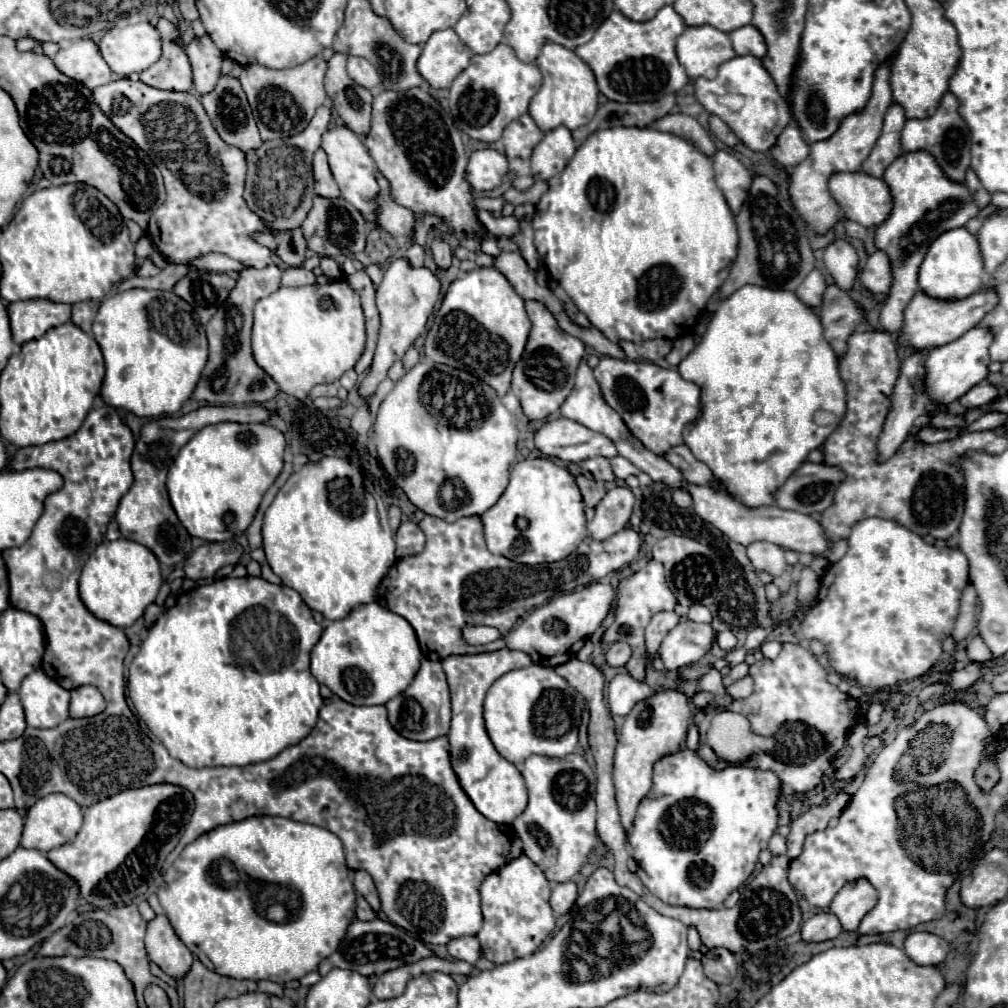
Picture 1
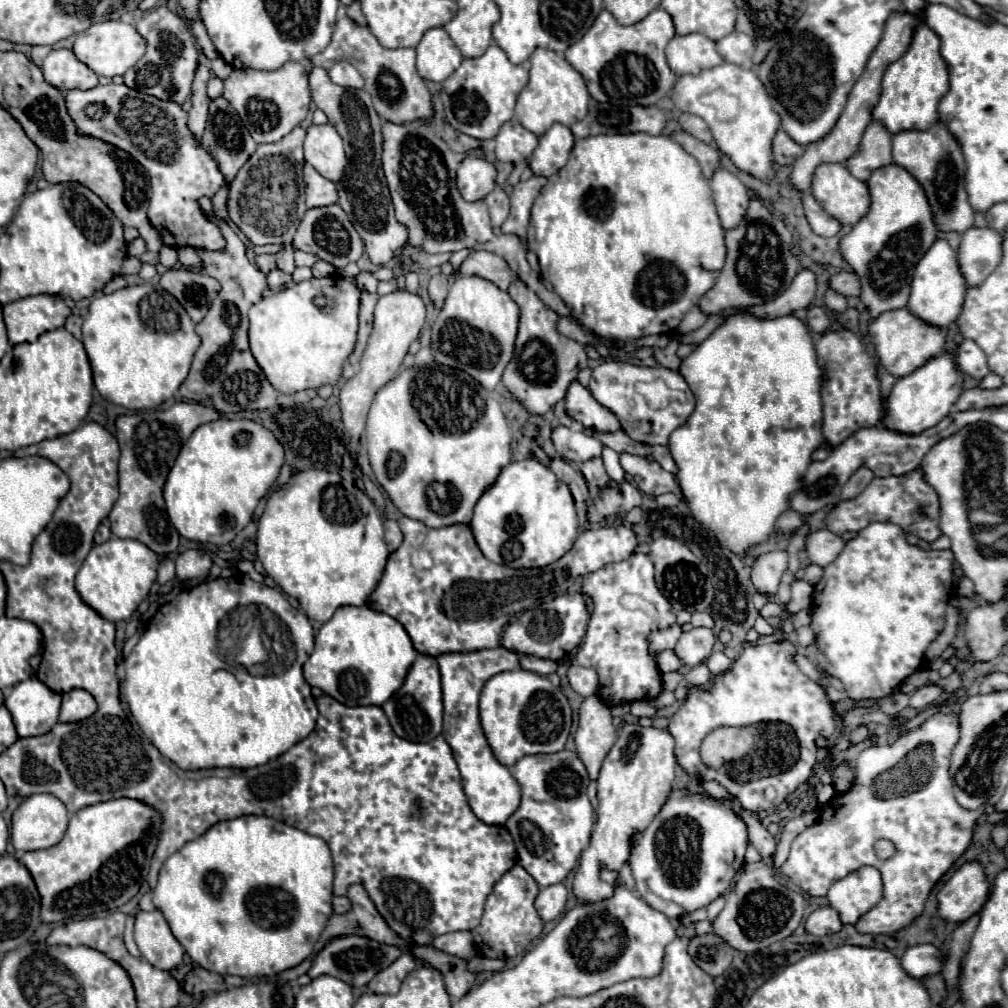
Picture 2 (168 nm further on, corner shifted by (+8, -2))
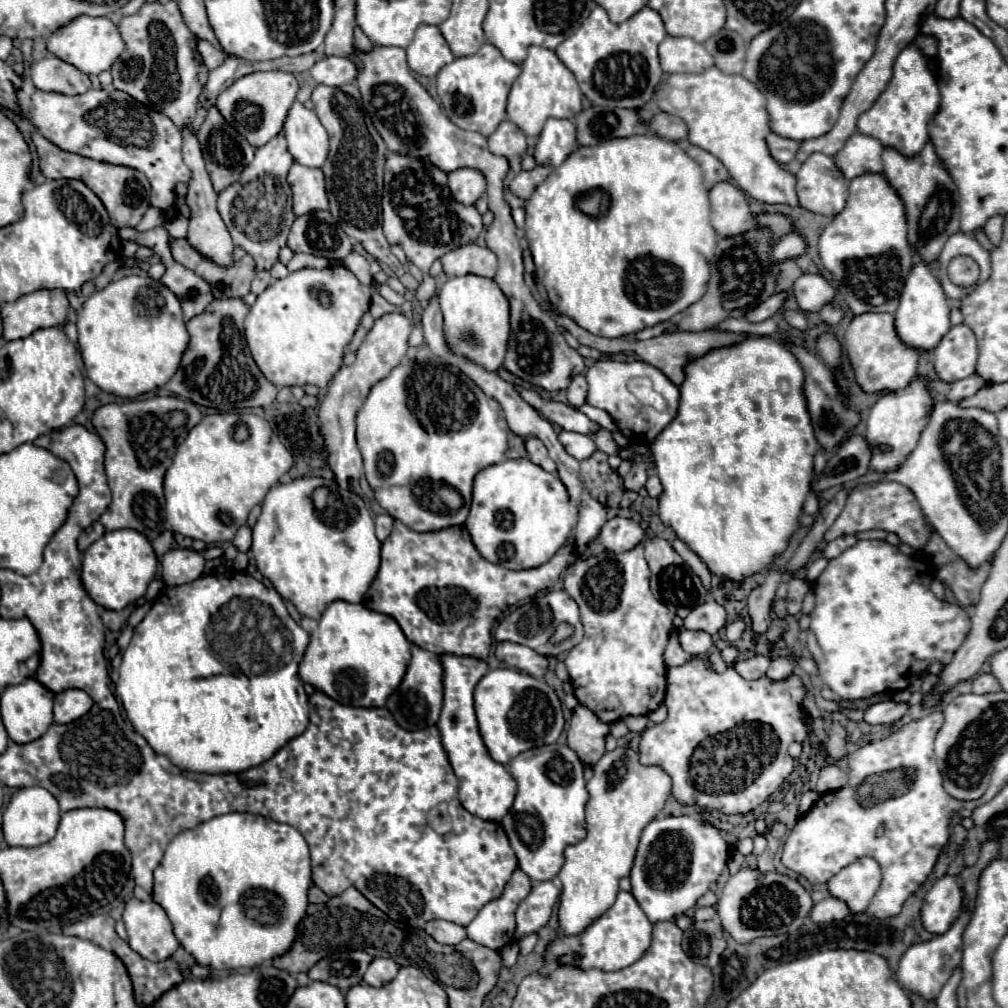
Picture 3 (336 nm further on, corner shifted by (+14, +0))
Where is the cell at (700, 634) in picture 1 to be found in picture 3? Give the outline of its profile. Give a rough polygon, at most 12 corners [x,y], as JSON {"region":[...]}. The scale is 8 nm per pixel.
{"region":[[679,630],[679,644],[705,656],[713,640],[707,632]]}

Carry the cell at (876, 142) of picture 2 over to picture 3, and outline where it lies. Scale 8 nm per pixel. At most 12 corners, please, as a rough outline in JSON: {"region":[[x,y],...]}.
{"region":[[853,134],[833,156],[847,180],[881,172],[883,144]]}

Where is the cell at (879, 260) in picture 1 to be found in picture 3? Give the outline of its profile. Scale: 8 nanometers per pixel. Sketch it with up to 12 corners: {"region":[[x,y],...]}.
{"region":[[803,274],[793,286],[801,310],[817,312],[835,298],[821,274]]}

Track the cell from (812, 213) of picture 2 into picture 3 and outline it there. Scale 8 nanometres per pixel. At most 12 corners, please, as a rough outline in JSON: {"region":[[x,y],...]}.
{"region":[[717,66],[669,74],[663,112],[767,204],[799,206],[765,96]]}

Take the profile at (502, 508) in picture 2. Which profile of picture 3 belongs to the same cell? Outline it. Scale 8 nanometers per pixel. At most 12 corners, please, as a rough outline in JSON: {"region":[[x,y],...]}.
{"region":[[529,458],[475,476],[465,528],[479,554],[537,568],[577,506]]}

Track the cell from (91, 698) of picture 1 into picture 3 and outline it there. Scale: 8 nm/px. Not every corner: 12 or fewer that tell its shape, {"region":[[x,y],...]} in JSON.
{"region":[[63,690],[55,696],[53,720],[67,724],[93,706],[83,690]]}

